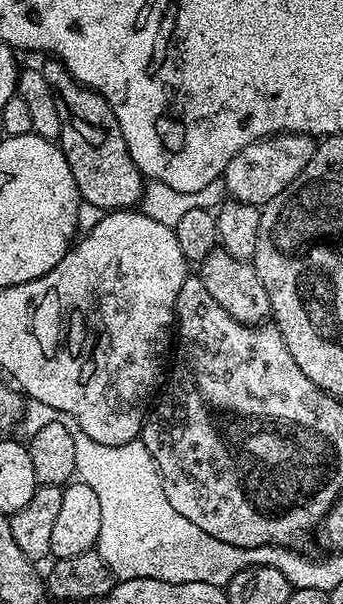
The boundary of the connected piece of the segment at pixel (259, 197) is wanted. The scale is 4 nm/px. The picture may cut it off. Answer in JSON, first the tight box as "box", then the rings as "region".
{"box":[223,132,315,208],"region":[[[282,132],[247,144],[225,166],[223,181],[230,199],[246,202],[258,208],[264,208],[303,168],[307,168],[307,160],[311,160],[315,142],[308,134],[291,134]]]}

